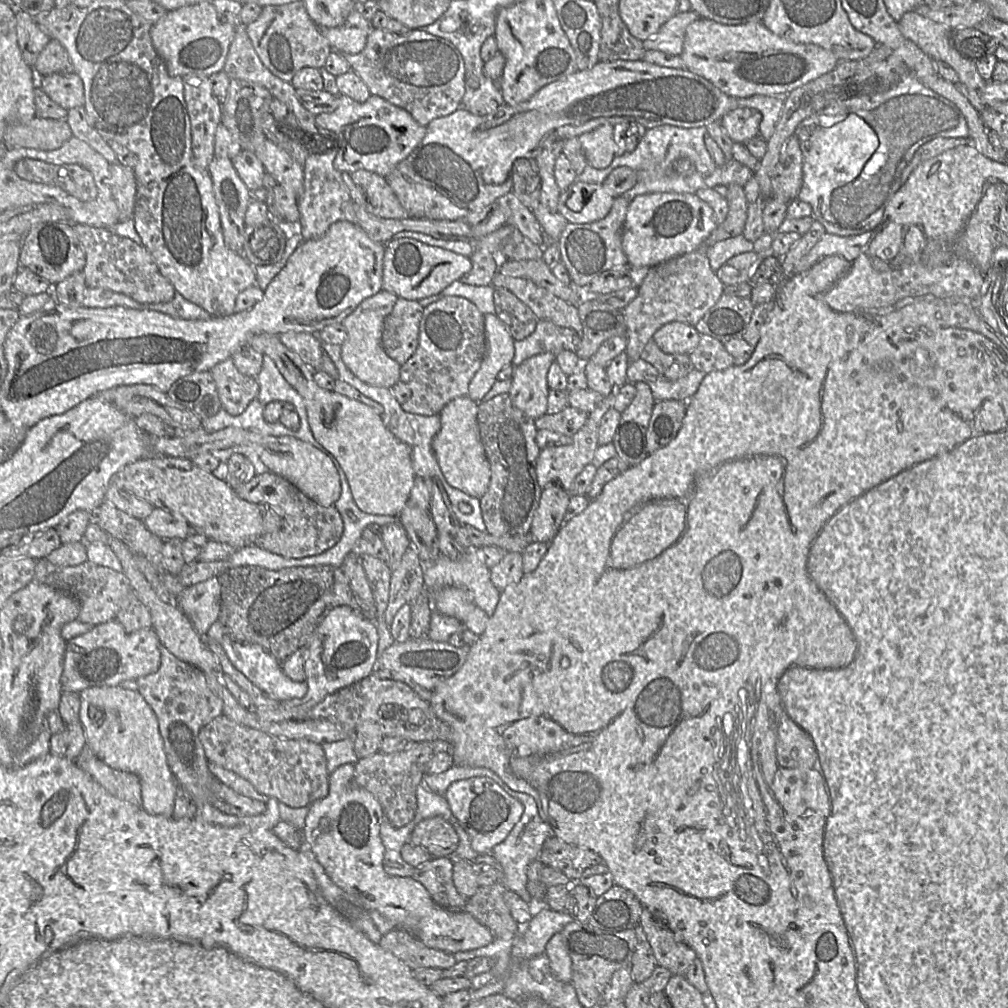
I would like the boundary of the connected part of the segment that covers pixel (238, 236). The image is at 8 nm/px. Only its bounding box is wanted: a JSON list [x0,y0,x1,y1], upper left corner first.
[209,157,253,255]

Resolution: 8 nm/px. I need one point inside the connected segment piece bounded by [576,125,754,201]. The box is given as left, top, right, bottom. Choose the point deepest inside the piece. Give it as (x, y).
(653, 158)

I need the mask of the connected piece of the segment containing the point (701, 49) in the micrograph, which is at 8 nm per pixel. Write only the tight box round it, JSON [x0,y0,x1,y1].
[683,18,840,96]

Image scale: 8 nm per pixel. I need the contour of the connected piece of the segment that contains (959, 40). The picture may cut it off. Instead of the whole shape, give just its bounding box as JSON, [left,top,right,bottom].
[950,27,1000,61]

